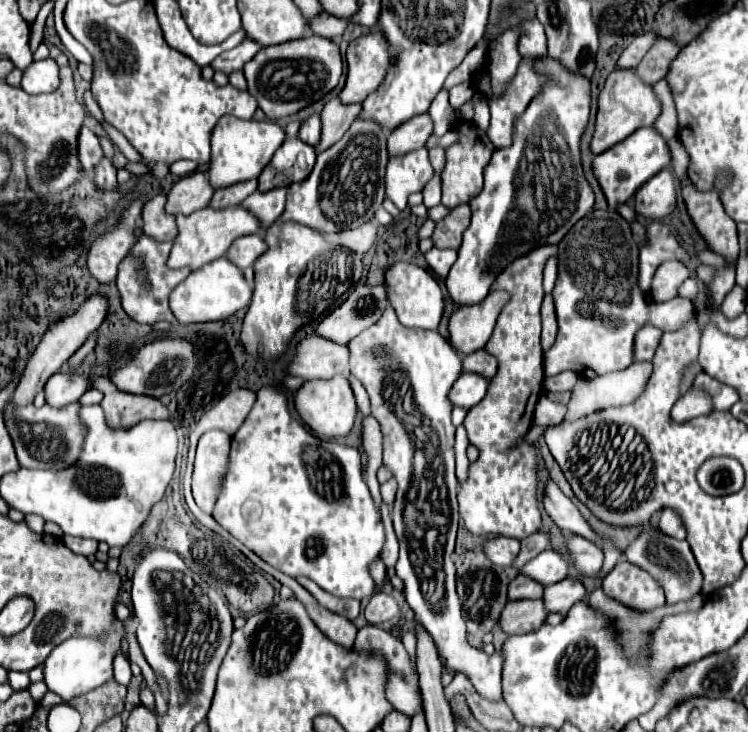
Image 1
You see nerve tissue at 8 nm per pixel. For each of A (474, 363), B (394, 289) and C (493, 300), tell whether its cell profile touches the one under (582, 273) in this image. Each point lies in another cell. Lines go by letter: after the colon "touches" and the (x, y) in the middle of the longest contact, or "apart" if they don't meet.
A: apart
B: apart
C: apart

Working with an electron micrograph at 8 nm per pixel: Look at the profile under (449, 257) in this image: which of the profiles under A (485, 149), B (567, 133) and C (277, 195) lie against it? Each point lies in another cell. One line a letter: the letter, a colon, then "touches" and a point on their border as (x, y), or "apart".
A: apart
B: touches (452, 264)
C: apart

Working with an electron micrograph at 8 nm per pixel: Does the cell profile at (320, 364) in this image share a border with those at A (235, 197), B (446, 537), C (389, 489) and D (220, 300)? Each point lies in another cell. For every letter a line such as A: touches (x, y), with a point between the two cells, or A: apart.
A: apart
B: touches (349, 357)
C: apart
D: apart

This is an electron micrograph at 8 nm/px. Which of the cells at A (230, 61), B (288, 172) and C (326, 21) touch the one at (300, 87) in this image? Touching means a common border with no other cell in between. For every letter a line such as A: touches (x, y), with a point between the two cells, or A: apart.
A: touches (251, 59)
B: apart
C: touches (323, 37)

